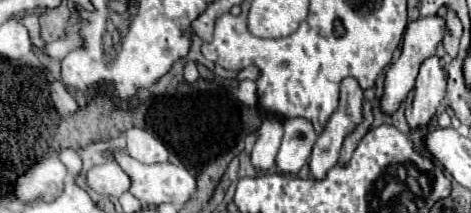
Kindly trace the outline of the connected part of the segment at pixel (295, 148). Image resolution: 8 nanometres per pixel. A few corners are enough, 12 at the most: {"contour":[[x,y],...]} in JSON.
{"contour":[[305,118],[285,120],[277,166],[297,174],[317,134]]}

